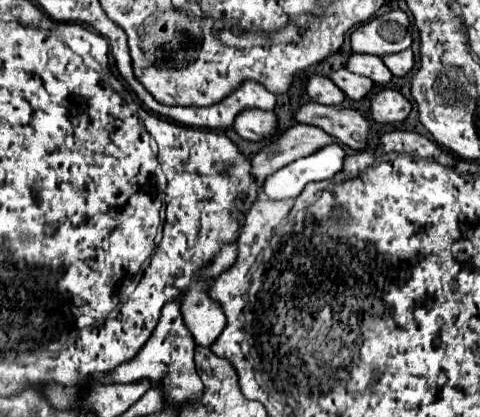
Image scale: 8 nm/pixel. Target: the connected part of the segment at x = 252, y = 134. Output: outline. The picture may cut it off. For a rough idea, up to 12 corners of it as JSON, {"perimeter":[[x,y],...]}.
{"perimeter":[[244,109],[234,131],[248,141],[276,135],[276,115]]}

